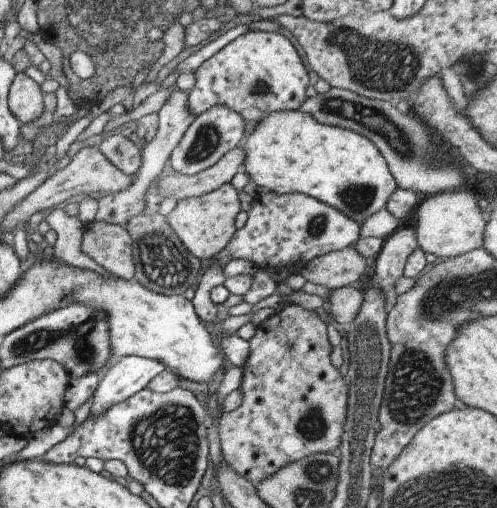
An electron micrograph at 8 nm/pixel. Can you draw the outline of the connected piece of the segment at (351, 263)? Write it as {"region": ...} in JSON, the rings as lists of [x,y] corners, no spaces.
{"region":[[[353,246],[316,257],[299,269],[305,281],[327,287],[329,290],[355,283],[357,279],[361,279],[363,271],[365,259]]]}

